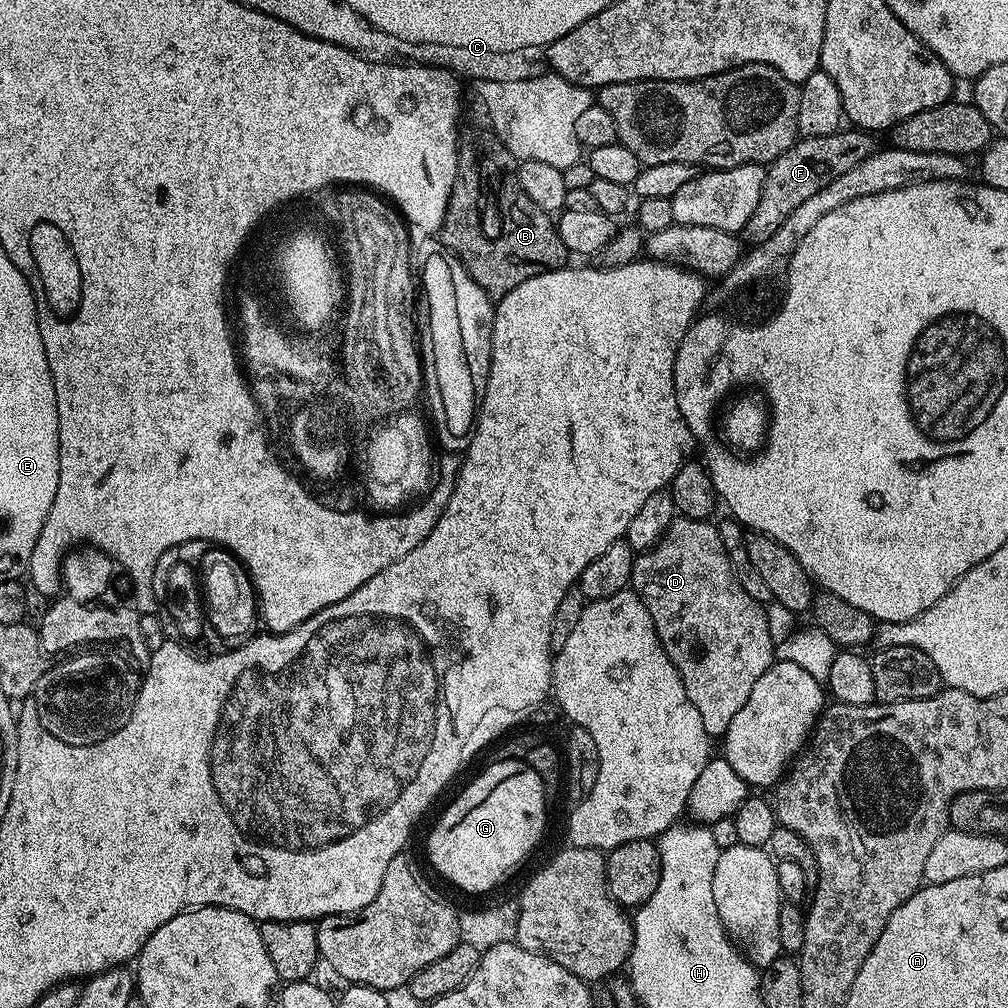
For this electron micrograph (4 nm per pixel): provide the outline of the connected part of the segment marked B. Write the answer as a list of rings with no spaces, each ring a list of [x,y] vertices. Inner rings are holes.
[[[472,128],[458,140],[458,166],[456,181],[450,194],[444,225],[440,227],[438,240],[441,240],[458,259],[464,263],[464,272],[487,296],[499,298],[510,294],[522,282],[543,272],[553,272],[569,263],[568,247],[556,229],[556,220],[543,212],[530,198],[516,177],[518,161],[512,152],[500,141],[495,132],[484,128]]]

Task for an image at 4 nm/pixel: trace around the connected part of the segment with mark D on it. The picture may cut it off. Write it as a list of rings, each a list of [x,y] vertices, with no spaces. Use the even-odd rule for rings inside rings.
[[[677,515],[664,537],[653,548],[637,555],[632,567],[631,587],[642,598],[646,610],[650,610],[658,638],[680,671],[686,694],[690,702],[694,702],[698,714],[702,714],[702,724],[709,737],[724,737],[730,722],[734,722],[734,714],[746,706],[754,682],[758,682],[774,662],[774,639],[768,616],[764,613],[765,605],[752,598],[742,586],[726,546],[722,546],[719,527],[708,520]]]

